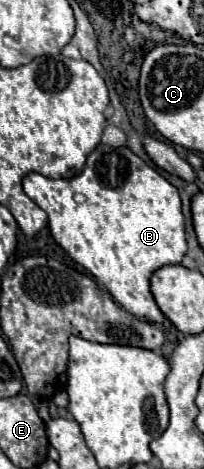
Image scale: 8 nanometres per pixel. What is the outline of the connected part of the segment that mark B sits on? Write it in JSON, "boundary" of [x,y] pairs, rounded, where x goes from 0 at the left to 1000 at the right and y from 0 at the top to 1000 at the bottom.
{"boundary":[[[485,307],[426,337],[417,362],[348,384],[260,384],[181,367],[152,367],[113,384],[123,414],[240,461],[240,486],[270,516],[407,571],[426,571],[485,606],[505,606],[544,631],[642,670],[711,678],[721,687],[799,687],[809,674],[779,661],[740,618],[730,593],[760,576],[819,563],[887,563],[917,537],[907,465],[887,452],[887,422],[848,392],[828,392],[770,362],[701,345],[632,316],[544,316]]]}

